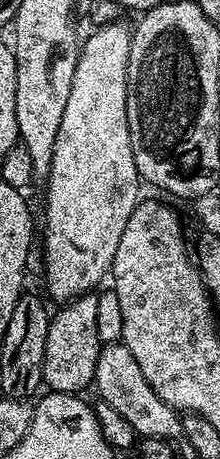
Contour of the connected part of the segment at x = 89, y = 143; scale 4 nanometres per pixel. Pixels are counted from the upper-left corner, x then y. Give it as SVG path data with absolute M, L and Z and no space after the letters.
M116 18L110 24L98 25L91 37L82 41L79 57L77 58L77 70L73 70L73 90L69 90L69 103L65 106L65 115L61 117L61 126L57 130L57 138L53 146L53 162L49 174L45 177L47 184L47 209L43 212L43 224L41 220L41 240L43 236L43 276L47 279L46 295L58 302L76 300L78 296L94 293L100 287L103 276L111 271L111 263L117 254L117 246L121 242L121 234L125 234L125 222L129 222L129 214L141 203L139 196L139 184L141 177L137 166L133 162L133 146L129 138L129 122L127 121L127 63L129 62L129 50L131 49L132 25L122 24L122 19Z

